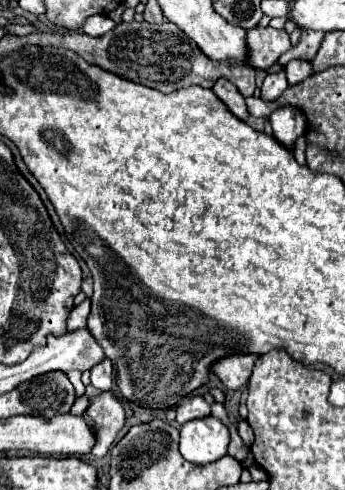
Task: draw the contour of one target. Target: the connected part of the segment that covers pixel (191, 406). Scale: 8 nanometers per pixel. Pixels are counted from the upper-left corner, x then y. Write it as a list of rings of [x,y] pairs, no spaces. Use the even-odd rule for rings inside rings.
[[[186,396],[180,400],[180,404],[176,406],[176,422],[178,424],[186,424],[190,420],[196,420],[196,418],[206,418],[210,416],[210,404],[202,398],[202,396]]]

